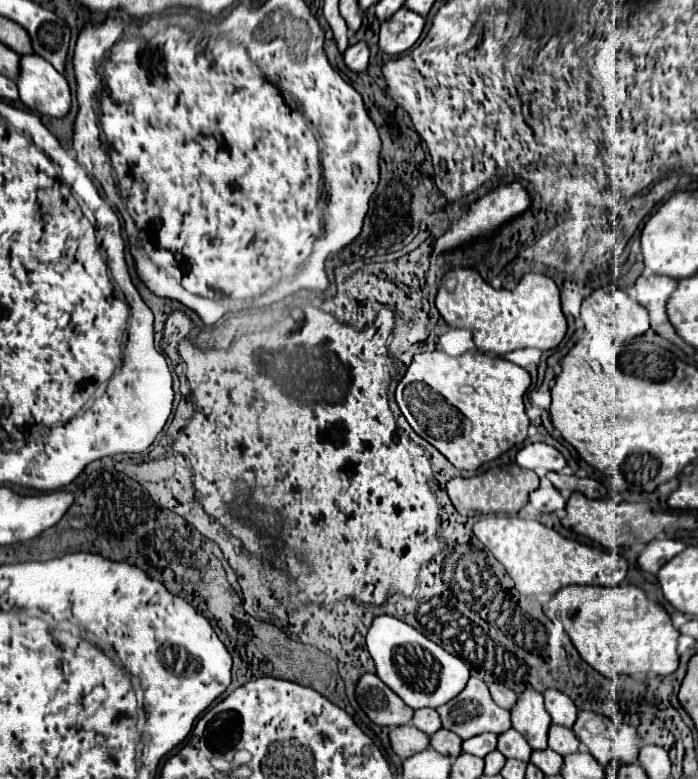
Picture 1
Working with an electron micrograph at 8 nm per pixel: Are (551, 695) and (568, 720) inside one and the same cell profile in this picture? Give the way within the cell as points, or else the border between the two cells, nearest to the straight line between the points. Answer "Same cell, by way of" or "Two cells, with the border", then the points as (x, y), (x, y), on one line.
Same cell, by way of (559, 699), (570, 718)

